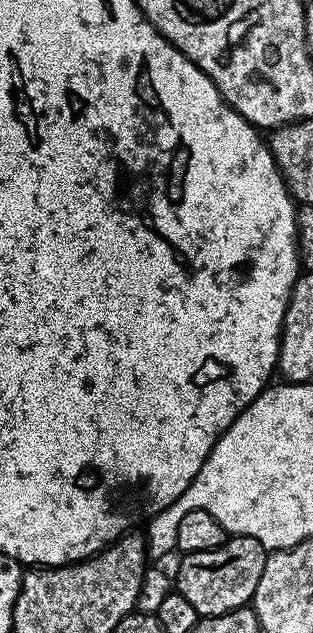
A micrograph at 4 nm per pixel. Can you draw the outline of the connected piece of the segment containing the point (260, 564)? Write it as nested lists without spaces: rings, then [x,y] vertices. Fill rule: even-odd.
[[[232,536],[225,544],[214,550],[201,552],[186,552],[179,557],[180,565],[174,571],[174,588],[194,606],[194,610],[201,616],[217,616],[226,614],[235,608],[245,607],[258,590],[258,578],[262,578],[262,570],[266,567],[268,552],[258,538]]]

